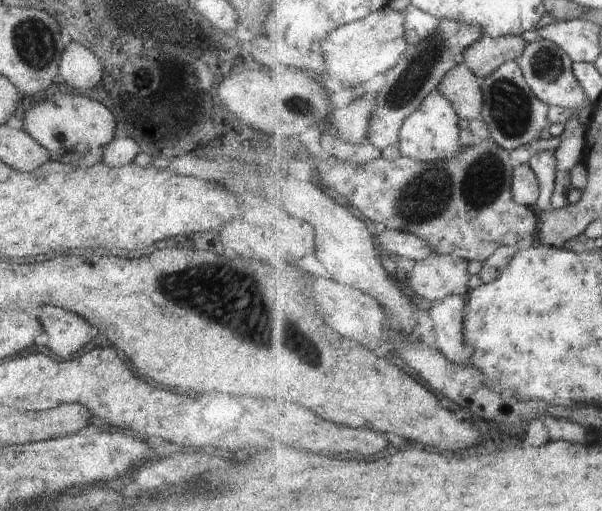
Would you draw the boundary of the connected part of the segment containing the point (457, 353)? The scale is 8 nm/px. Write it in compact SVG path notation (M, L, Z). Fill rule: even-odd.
M450 296L442 302L436 302L430 310L434 318L434 330L438 334L438 344L444 352L456 362L468 368L474 368L476 348L468 344L466 338L466 312L468 312L467 296Z

